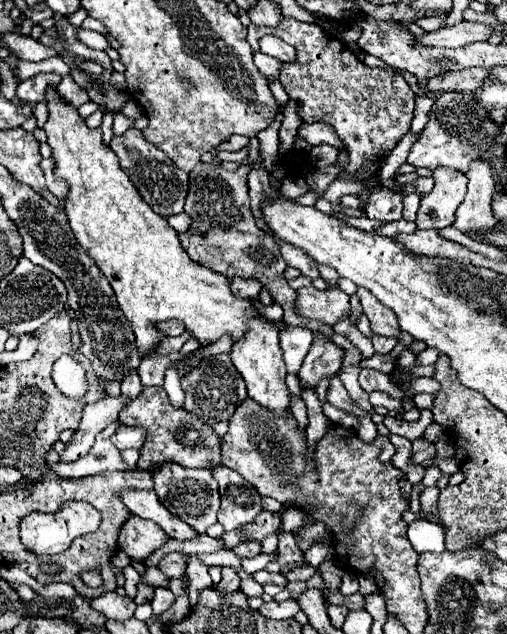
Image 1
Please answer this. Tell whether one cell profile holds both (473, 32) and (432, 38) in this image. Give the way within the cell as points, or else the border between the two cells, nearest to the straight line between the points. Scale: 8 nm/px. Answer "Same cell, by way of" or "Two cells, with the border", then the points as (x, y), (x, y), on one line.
Same cell, by way of (453, 36)

